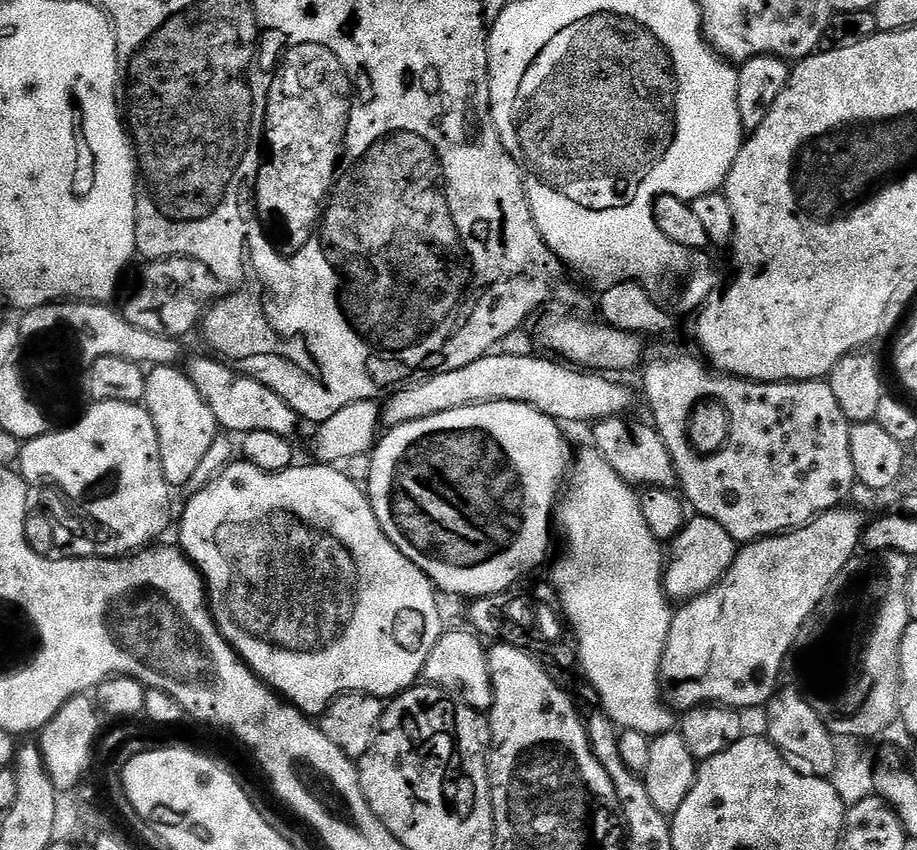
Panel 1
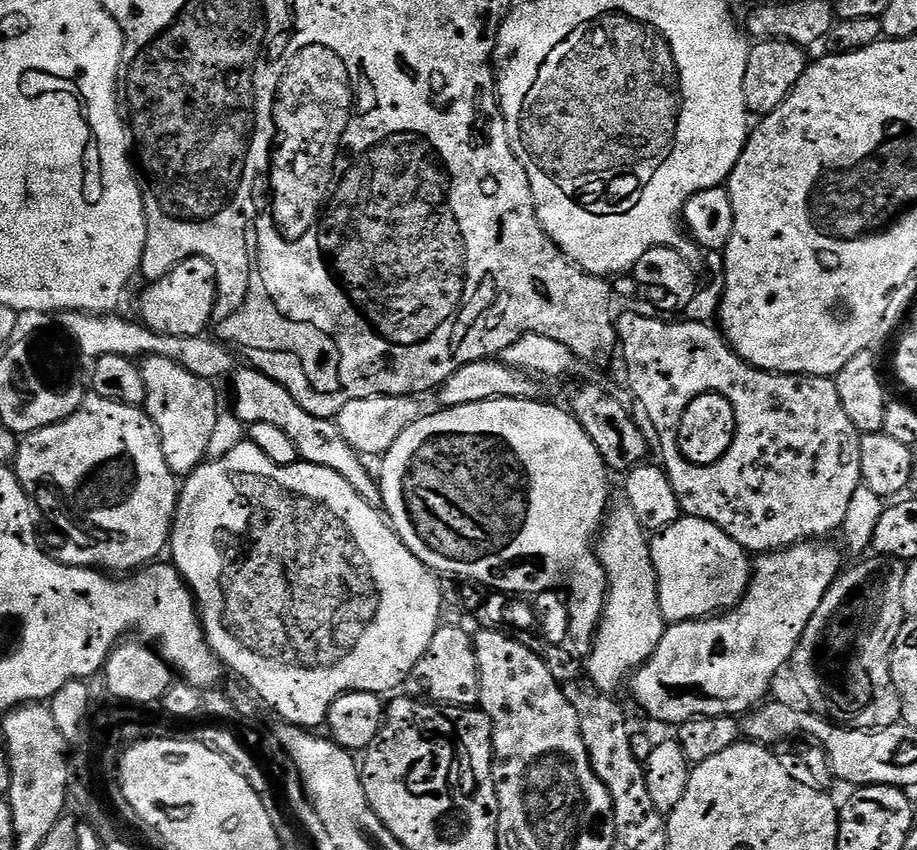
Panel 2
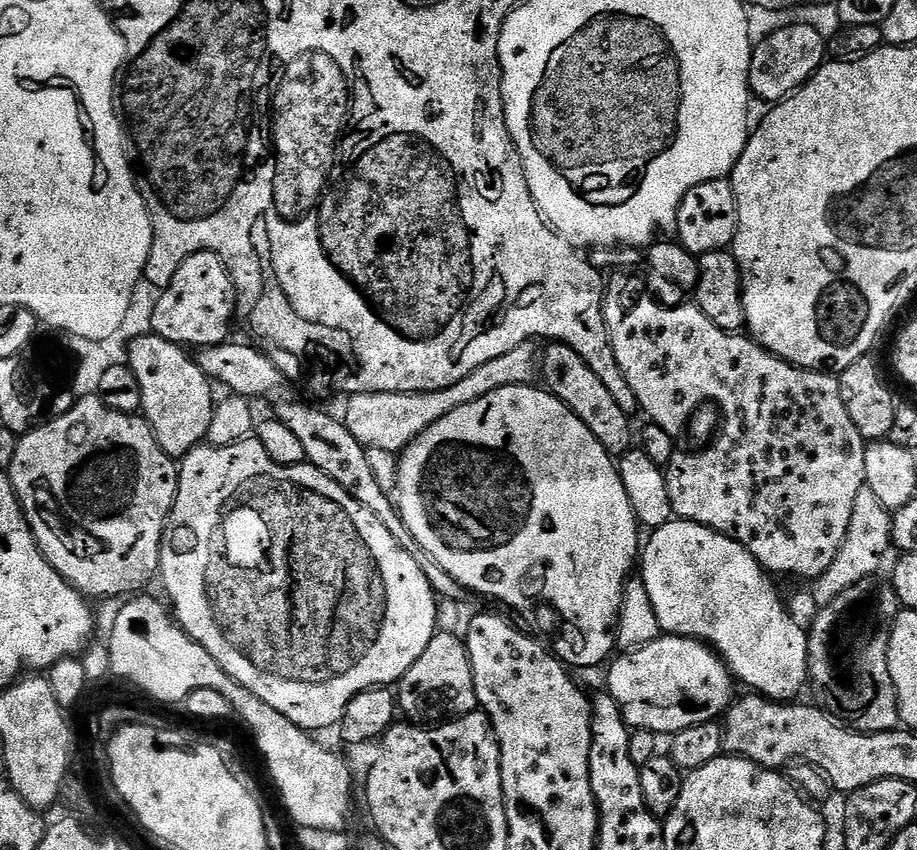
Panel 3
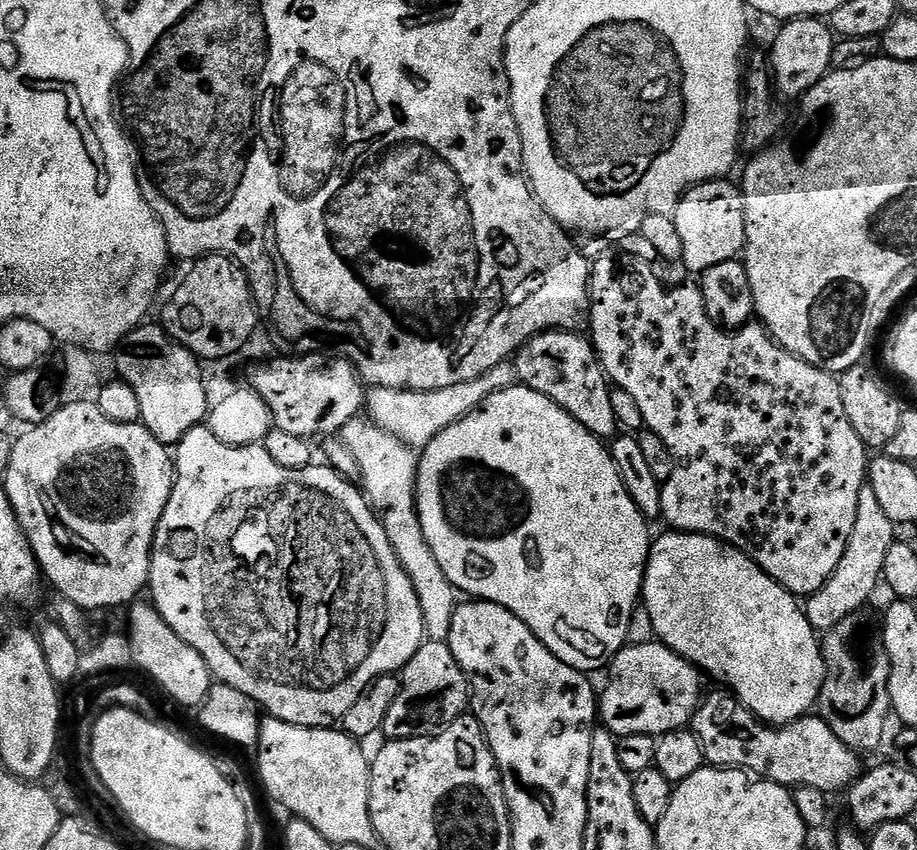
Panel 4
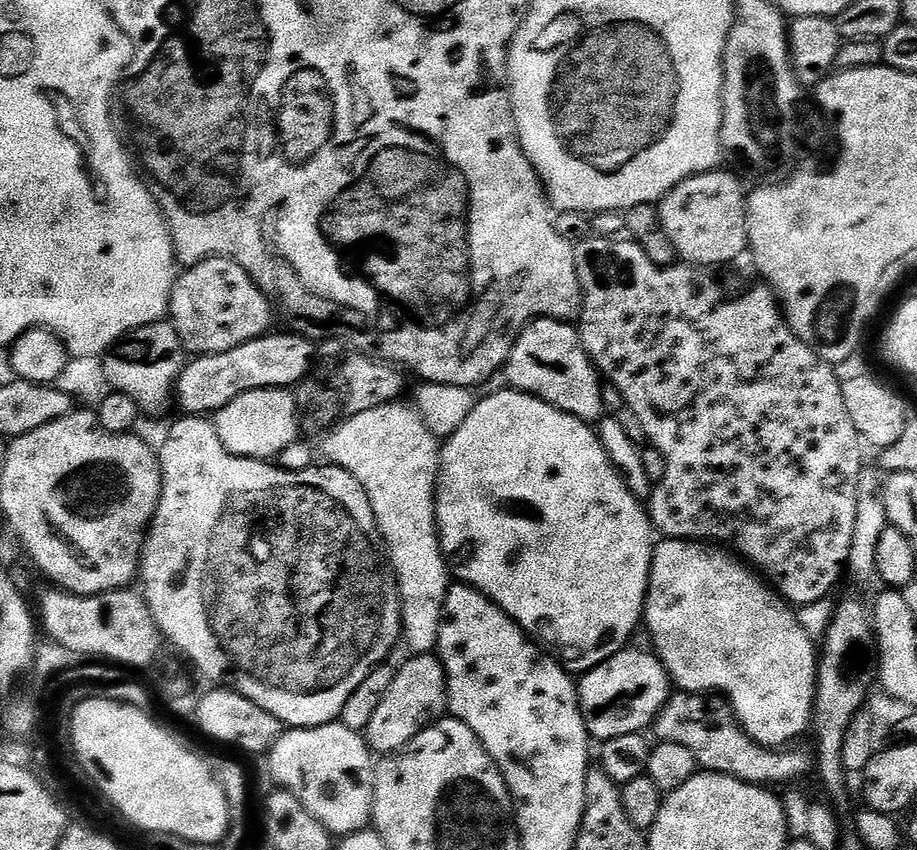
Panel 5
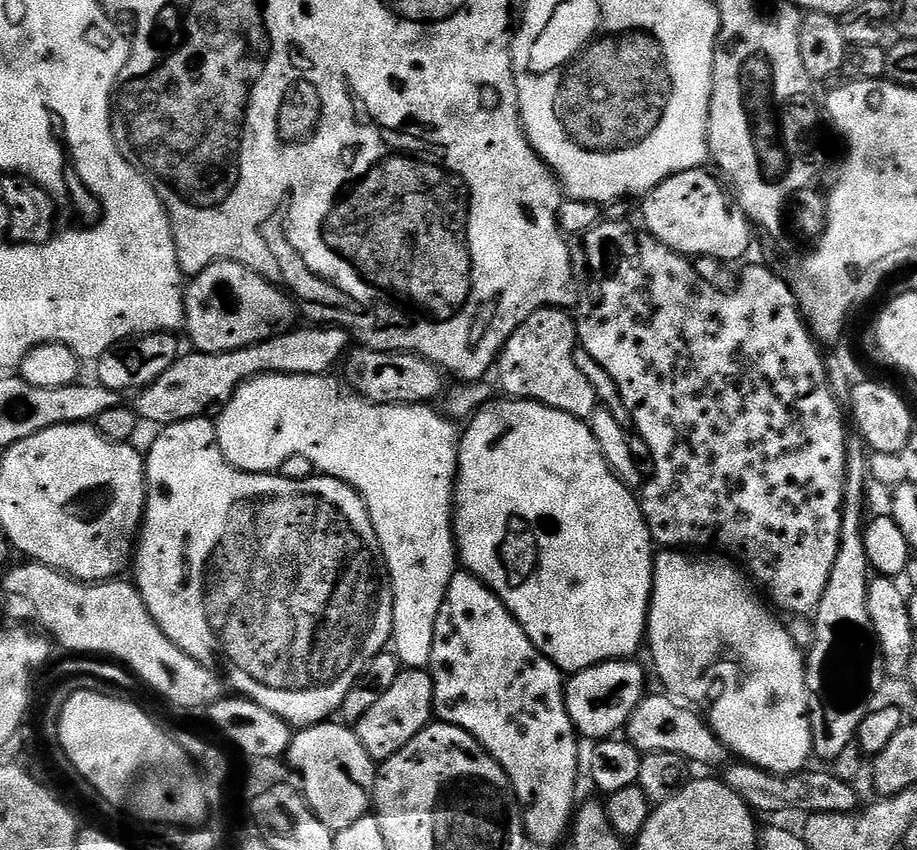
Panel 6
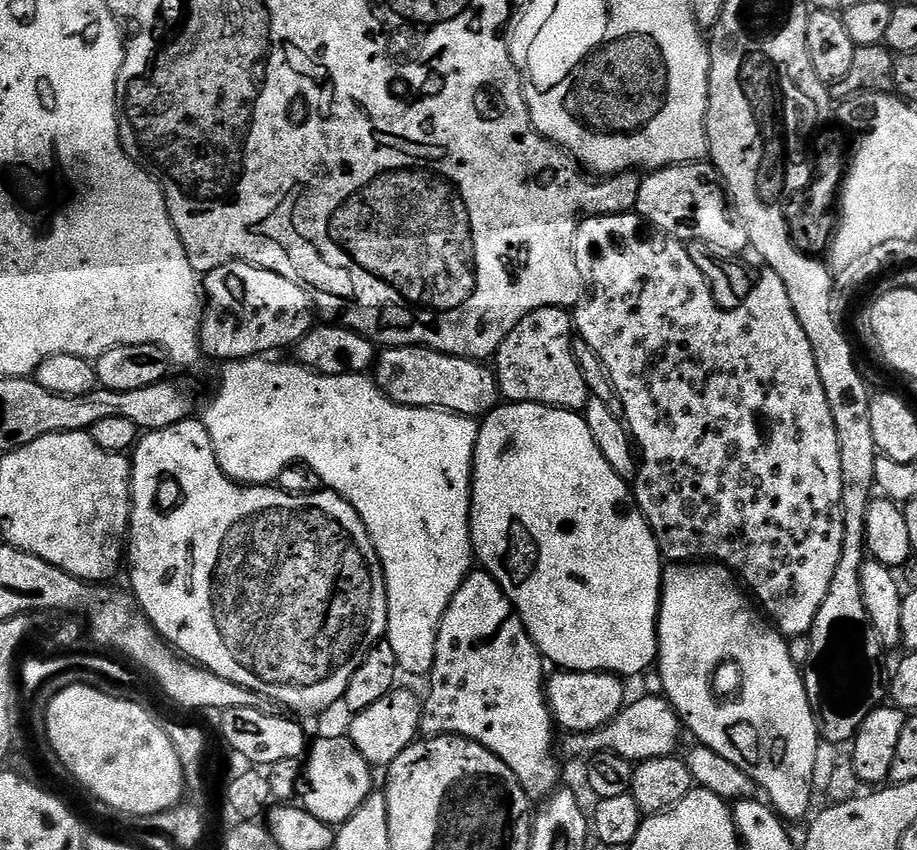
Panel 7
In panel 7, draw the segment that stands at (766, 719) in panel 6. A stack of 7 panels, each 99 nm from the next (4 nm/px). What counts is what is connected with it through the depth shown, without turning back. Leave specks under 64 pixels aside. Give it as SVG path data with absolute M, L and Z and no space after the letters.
M672 562L663 569L660 581L660 623L658 625L658 671L664 683L663 695L680 717L681 725L687 731L689 728L700 739L697 741L703 747L722 754L722 758L728 759L729 762L734 762L738 770L742 770L756 783L757 789L765 792L763 795L776 815L785 821L793 822L792 820L802 819L804 815L807 817L813 811L812 783L816 780L816 755L820 752L820 744L822 745L818 716L808 700L807 690L804 689L801 669L794 666L793 659L788 653L788 640L781 636L767 619L762 618L761 613L754 607L753 601L743 591L740 593L736 589L736 583L738 584L737 577L719 562Z

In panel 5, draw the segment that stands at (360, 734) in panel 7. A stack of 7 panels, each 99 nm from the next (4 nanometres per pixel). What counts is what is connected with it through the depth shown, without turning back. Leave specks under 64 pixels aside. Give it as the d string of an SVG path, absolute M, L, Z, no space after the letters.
M412 654L407 658L409 660L404 665L399 665L396 668L396 677L390 685L390 690L386 690L386 698L382 698L374 718L370 718L370 726L366 730L366 739L368 747L373 753L391 754L399 752L422 730L426 730L430 725L435 724L448 712L448 683L440 657L435 654Z

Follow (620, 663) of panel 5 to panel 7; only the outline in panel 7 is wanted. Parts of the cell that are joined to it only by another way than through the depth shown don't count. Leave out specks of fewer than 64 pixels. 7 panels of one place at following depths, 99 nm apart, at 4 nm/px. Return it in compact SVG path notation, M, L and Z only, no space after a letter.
M560 670L555 674L557 676L549 675L546 680L548 706L552 710L553 721L555 721L563 731L565 728L565 733L592 732L595 728L609 724L625 706L625 681L621 679L621 677L612 675L611 672L565 672Z

